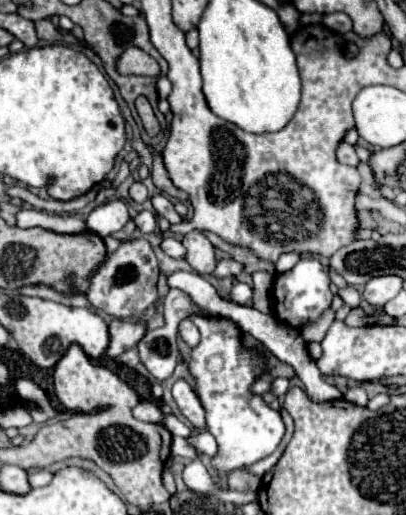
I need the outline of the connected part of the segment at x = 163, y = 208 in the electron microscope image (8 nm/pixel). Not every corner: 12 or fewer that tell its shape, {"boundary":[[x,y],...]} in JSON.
{"boundary":[[157,194],[151,198],[155,212],[169,220],[181,222],[167,196]]}

